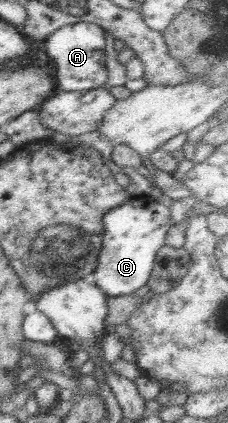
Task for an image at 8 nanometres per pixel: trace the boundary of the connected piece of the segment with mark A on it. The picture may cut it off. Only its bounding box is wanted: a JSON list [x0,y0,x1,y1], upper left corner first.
[44,23,108,92]

